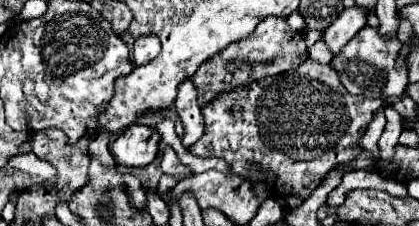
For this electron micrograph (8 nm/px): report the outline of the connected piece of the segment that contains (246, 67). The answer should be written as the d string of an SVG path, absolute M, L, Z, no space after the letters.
M265 17L249 37L231 43L229 47L207 59L207 63L203 63L199 71L195 71L193 79L199 87L199 105L203 105L207 99L213 99L219 91L231 91L237 85L253 83L255 79L267 75L291 71L299 67L307 57L309 53L303 35L293 31L285 17Z

